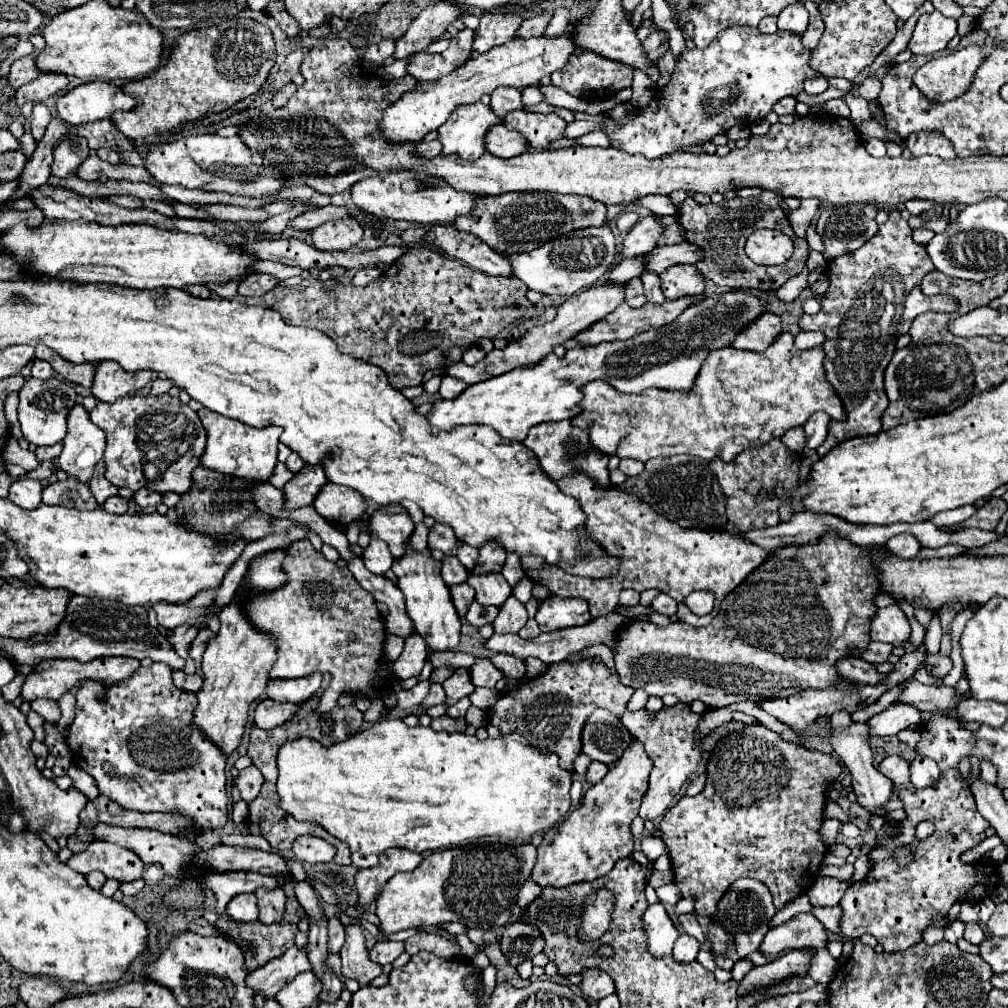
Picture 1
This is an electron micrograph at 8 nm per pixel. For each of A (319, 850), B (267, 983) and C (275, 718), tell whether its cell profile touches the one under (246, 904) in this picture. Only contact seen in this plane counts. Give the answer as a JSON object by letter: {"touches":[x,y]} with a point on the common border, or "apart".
{"A":"apart","B":"apart","C":"apart"}

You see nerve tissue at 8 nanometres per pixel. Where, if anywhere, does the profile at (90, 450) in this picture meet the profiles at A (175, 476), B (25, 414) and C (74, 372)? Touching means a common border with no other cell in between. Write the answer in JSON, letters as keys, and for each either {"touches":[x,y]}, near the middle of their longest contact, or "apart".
{"A":{"touches":[102,430]},"B":{"touches":[66,421]},"C":"apart"}

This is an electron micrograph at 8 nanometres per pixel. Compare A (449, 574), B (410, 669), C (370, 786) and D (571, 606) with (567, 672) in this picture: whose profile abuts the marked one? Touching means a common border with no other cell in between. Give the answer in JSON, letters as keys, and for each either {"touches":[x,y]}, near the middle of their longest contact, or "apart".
{"A":"apart","B":"apart","C":{"touches":[538,749]},"D":"apart"}

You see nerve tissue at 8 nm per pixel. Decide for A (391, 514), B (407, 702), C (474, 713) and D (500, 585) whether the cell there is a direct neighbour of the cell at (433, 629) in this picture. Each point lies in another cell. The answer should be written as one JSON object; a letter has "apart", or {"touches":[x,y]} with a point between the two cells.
{"A":{"touches":[404,553]},"B":"apart","C":"apart","D":"apart"}

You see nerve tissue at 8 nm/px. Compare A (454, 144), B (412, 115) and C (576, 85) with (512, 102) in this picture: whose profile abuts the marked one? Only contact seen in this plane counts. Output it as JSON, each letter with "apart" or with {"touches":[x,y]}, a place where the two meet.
{"A":{"touches":[495,114]},"B":{"touches":[504,86]},"C":"apart"}

